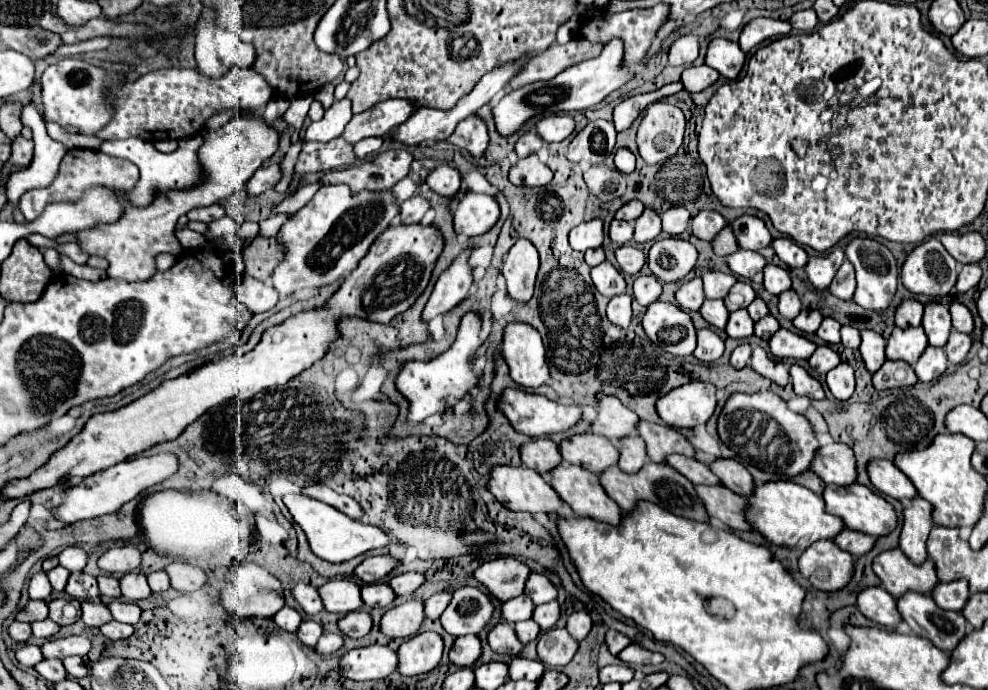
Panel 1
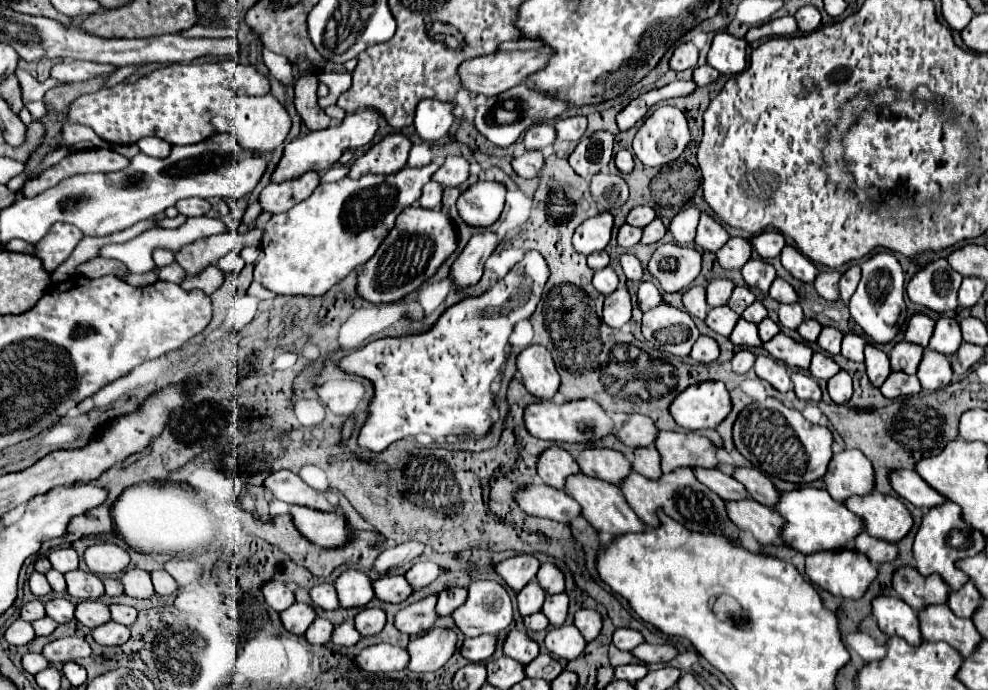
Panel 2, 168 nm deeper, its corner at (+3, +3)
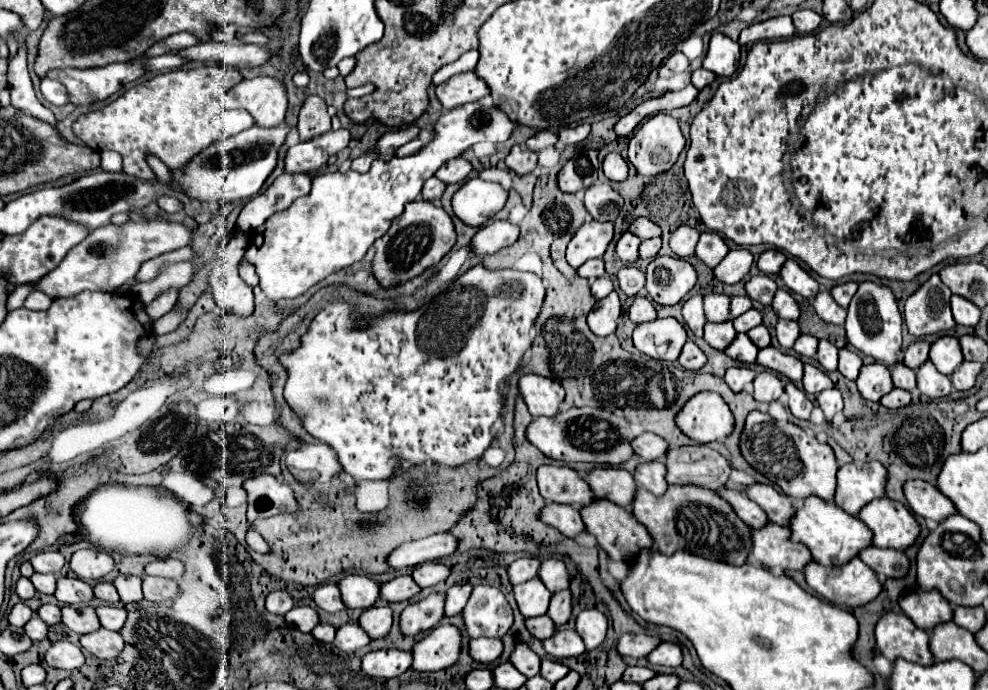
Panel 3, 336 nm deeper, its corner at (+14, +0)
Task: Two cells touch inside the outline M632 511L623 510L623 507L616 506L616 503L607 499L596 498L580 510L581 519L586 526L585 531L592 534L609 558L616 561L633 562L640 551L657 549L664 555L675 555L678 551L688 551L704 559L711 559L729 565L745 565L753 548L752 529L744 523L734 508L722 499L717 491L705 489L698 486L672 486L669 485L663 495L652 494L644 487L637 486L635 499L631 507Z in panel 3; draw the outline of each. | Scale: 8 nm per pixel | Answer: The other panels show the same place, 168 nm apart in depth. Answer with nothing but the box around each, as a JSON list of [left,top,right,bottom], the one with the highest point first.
[[631,485,753,566],[580,498,655,562]]

